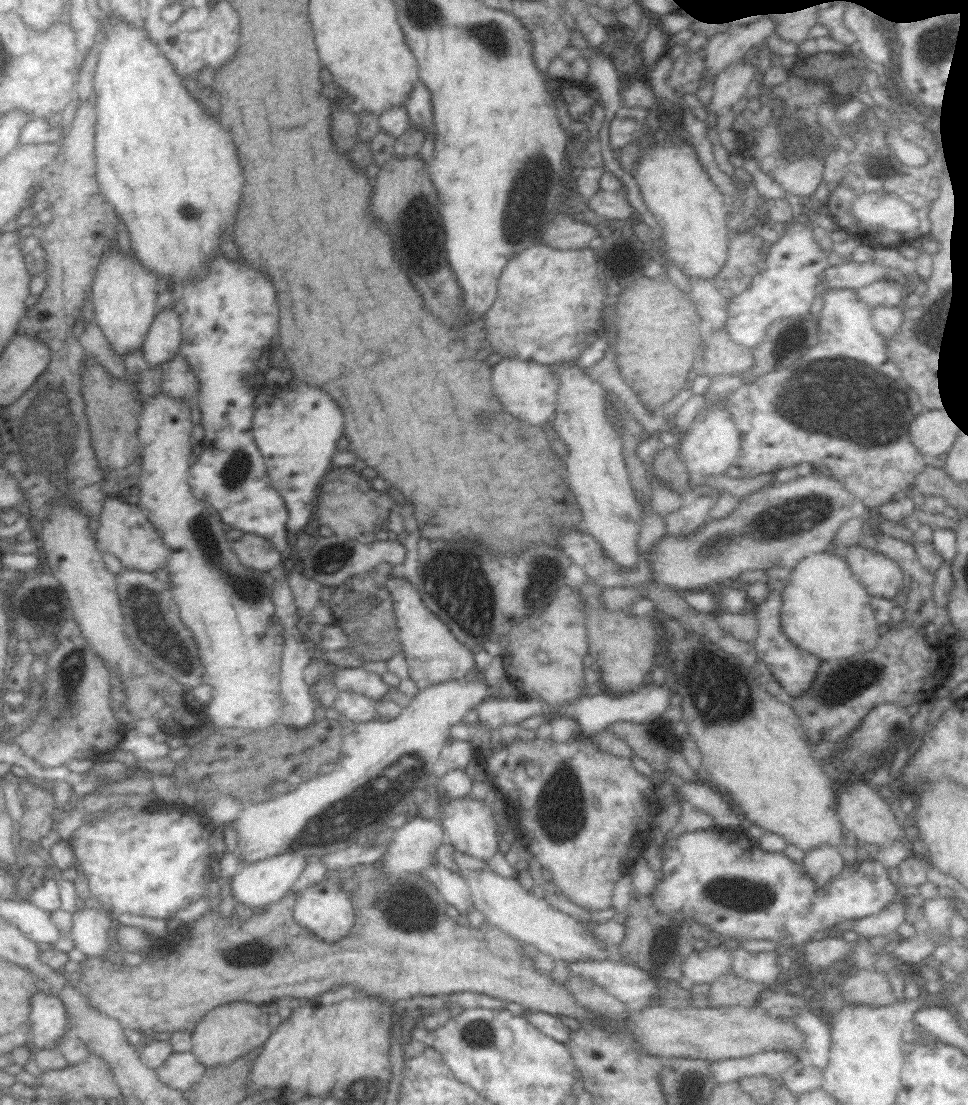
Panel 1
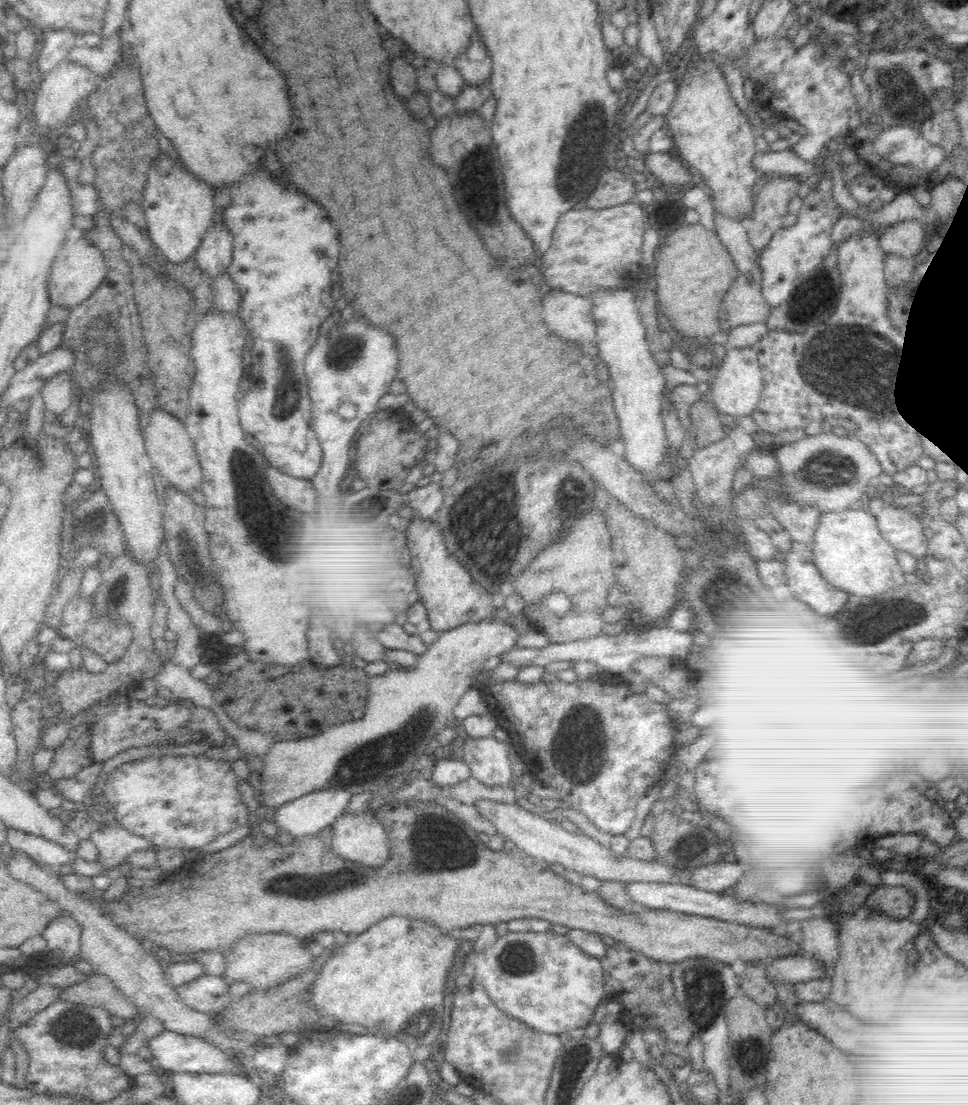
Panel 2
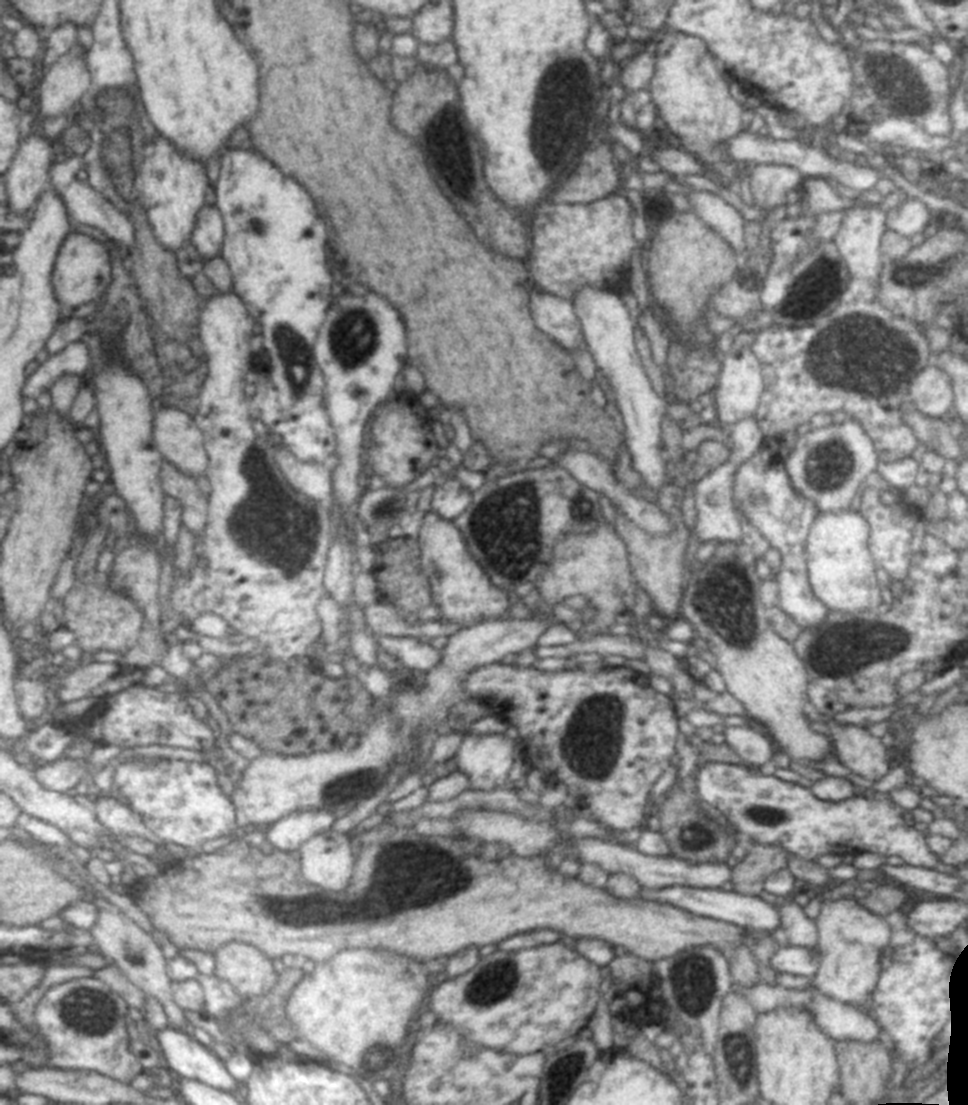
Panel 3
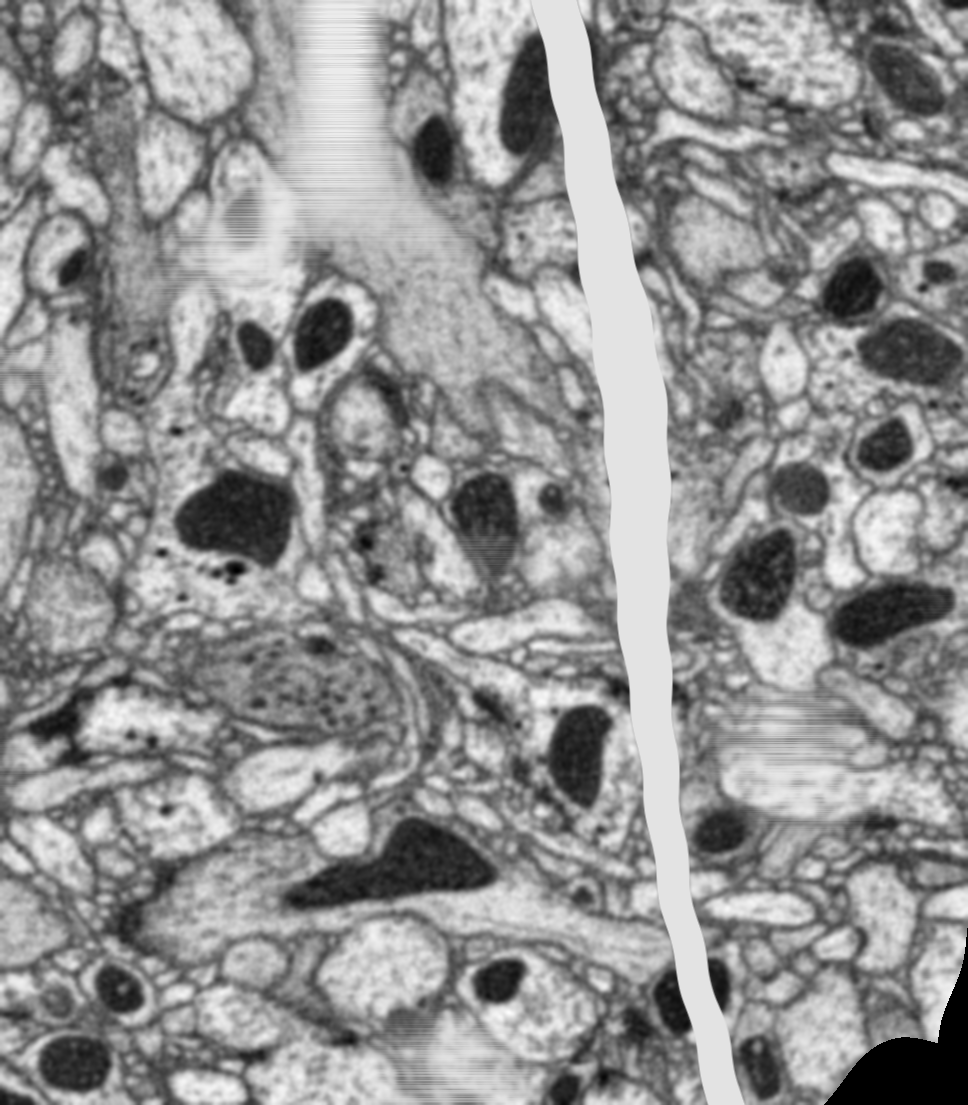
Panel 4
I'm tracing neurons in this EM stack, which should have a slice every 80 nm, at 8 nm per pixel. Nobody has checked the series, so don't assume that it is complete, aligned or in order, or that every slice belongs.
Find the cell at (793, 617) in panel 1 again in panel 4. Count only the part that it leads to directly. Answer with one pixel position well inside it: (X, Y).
(885, 531)

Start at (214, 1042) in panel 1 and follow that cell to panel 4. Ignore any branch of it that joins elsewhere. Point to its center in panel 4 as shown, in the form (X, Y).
(252, 961)

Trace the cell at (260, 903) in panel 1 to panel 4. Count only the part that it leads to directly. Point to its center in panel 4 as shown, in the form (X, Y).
(333, 794)

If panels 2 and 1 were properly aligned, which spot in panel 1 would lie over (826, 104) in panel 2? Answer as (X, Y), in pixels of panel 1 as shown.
(797, 163)

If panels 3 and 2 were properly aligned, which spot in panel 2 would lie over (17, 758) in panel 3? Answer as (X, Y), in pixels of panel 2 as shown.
(9, 775)

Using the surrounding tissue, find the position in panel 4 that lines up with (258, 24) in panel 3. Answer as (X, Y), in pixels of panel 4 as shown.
(262, 29)

